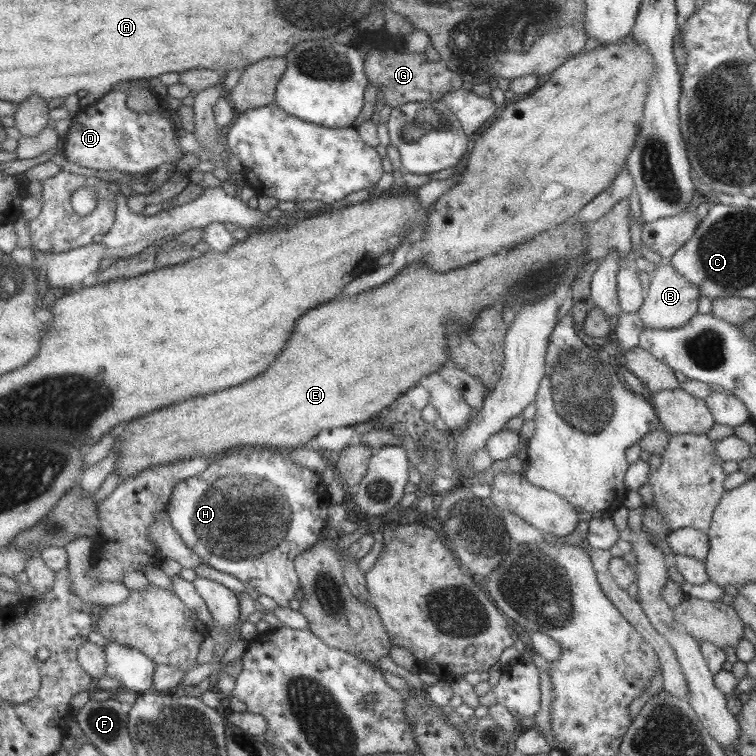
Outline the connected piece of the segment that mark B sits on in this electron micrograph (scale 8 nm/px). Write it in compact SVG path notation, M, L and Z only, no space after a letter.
M661 260L650 278L649 290L644 296L639 308L639 320L644 328L671 329L680 328L697 313L697 303L700 298L699 290L680 276L668 260Z

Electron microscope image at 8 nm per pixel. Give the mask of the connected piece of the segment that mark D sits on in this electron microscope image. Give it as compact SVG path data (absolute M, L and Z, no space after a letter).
M111 88L105 92L103 96L90 105L80 108L79 112L74 115L71 120L71 126L67 128L66 134L63 136L63 155L69 162L76 163L77 166L85 168L93 168L103 172L105 170L118 170L127 174L148 174L150 175L157 166L169 162L169 164L177 164L177 161L184 153L179 151L179 145L175 143L175 127L171 121L167 121L167 117L163 117L162 112L147 111L135 112L127 108L126 105L127 92L119 90L119 88Z

